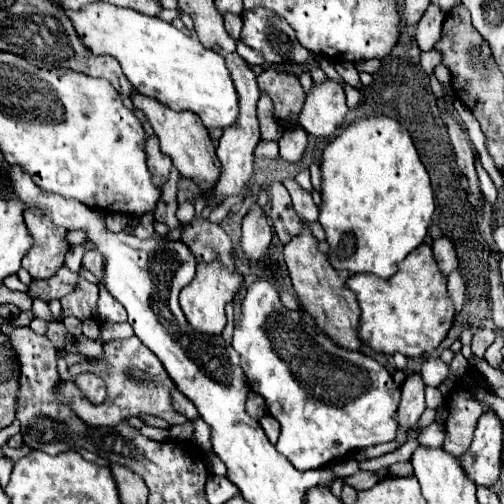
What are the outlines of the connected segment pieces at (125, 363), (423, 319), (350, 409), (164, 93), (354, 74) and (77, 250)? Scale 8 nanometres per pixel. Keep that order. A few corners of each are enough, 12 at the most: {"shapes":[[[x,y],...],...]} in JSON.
{"shapes":[[[136,336],[70,368],[106,382],[100,406],[62,400],[90,426],[138,414],[188,422],[174,380]],[[430,244],[392,278],[354,274],[358,336],[374,352],[424,356],[452,326]],[[270,278],[232,348],[316,470],[392,442],[400,388],[338,346]],[[106,2],[66,12],[140,94],[236,122],[226,60],[174,24]],[[338,62],[336,72],[350,86],[362,88],[352,62]],[[87,241],[70,248],[66,266],[72,272],[80,270],[80,260],[86,248],[94,248]]]}

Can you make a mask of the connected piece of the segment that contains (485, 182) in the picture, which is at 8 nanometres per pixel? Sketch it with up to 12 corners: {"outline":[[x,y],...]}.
{"outline":[[476,158],[476,172],[480,190],[490,202],[498,198],[498,190],[492,184],[488,172],[482,170]]}

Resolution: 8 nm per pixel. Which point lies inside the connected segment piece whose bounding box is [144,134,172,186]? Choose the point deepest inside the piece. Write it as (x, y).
(159, 164)

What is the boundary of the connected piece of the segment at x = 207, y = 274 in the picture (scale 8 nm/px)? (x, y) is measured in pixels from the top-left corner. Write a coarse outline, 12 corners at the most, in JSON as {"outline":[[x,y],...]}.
{"outline":[[196,268],[180,306],[196,332],[220,334],[240,274]]}

